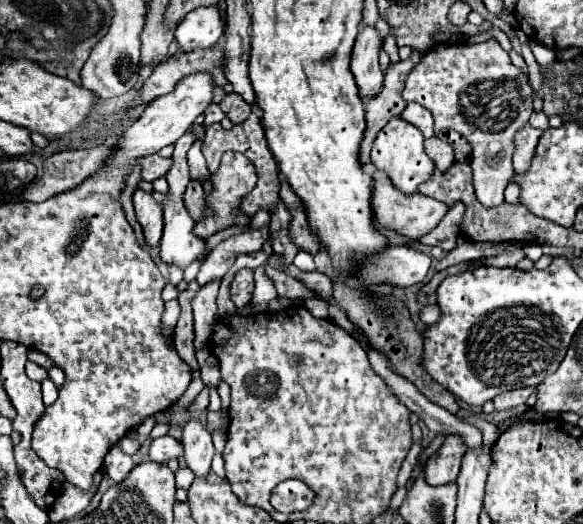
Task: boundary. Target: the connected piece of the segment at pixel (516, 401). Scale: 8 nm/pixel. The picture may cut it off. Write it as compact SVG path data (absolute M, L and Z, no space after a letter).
M518 388L518 390L510 390L510 392L506 392L506 394L500 394L498 398L494 398L494 408L496 408L498 412L522 408L532 392L534 392L534 388Z

